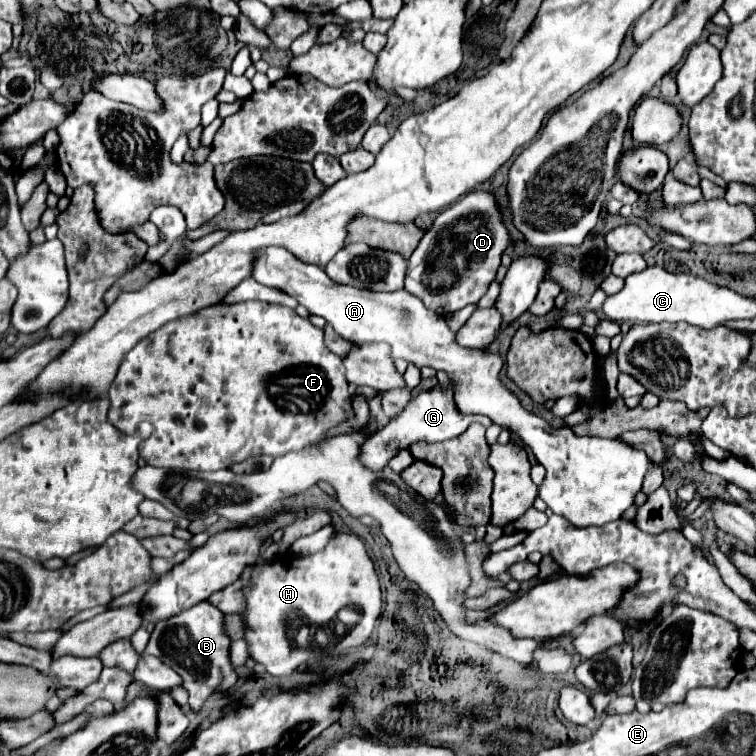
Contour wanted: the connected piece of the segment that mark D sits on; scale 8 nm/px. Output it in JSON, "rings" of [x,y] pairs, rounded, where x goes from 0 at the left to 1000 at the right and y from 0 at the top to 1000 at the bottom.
{"rings":[[[624,251],[574,288],[553,328],[540,341],[534,384],[553,392],[577,415],[611,410],[643,389],[672,325],[675,310],[664,294],[656,259],[651,254]]]}

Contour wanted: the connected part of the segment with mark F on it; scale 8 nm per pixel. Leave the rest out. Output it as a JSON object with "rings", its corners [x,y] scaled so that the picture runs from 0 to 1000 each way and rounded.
{"rings":[[[320,399],[320,402],[283,402],[275,407],[267,407],[265,413],[257,413],[251,418],[243,418],[238,423],[230,423],[228,429],[217,429],[217,434],[209,434],[206,439],[196,442],[190,450],[185,450],[161,476],[156,495],[146,511],[146,542],[143,542],[143,558],[159,571],[175,574],[175,569],[183,563],[183,558],[193,556],[204,563],[204,571],[185,587],[183,598],[185,606],[190,606],[193,614],[222,619],[222,622],[257,622],[257,624],[283,624],[291,619],[302,619],[310,611],[320,611],[331,603],[341,601],[357,601],[357,603],[376,603],[381,598],[394,598],[418,582],[423,582],[431,569],[447,563],[466,548],[463,537],[463,521],[460,521],[460,505],[455,500],[455,484],[450,481],[450,471],[439,468],[429,455],[429,439],[418,431],[413,431],[405,421],[397,421],[389,410],[352,402],[352,399]]]}

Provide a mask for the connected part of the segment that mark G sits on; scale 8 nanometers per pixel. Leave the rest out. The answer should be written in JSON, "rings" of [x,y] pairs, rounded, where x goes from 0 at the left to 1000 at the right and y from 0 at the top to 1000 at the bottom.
{"rings":[[[579,511],[569,519],[558,519],[553,526],[545,526],[542,534],[524,550],[519,553],[505,569],[492,574],[489,579],[481,582],[479,587],[479,601],[476,608],[481,616],[489,622],[505,622],[516,606],[521,606],[529,595],[540,593],[550,582],[595,582],[608,577],[624,558],[635,558],[640,566],[646,566],[651,558],[643,550],[614,550],[601,534],[601,516],[582,516]]]}

